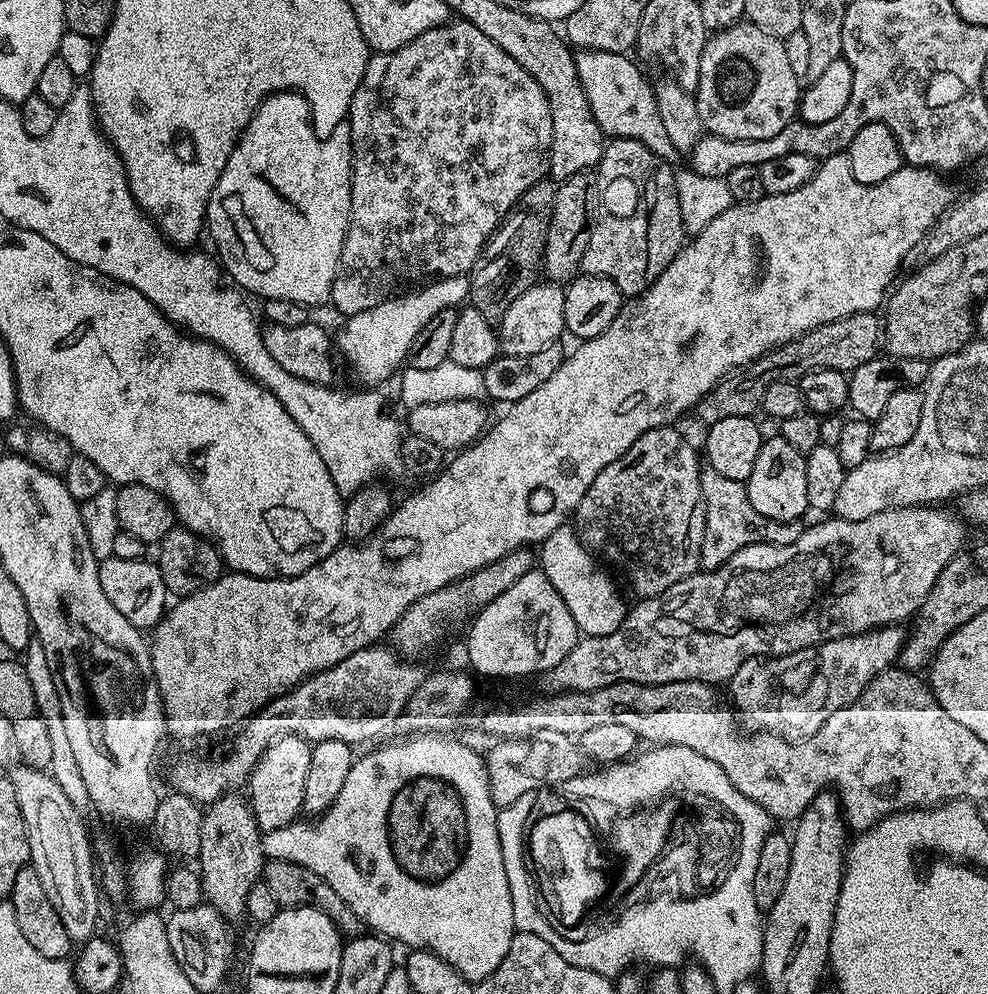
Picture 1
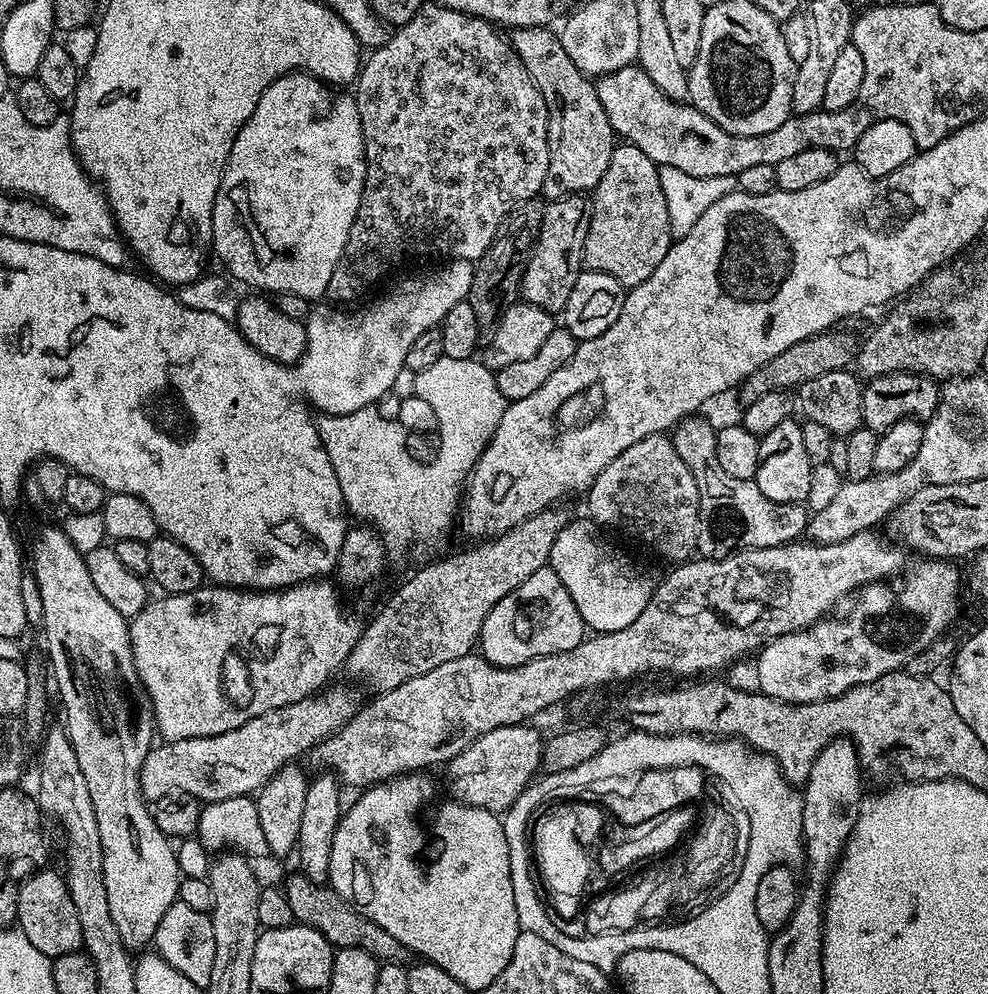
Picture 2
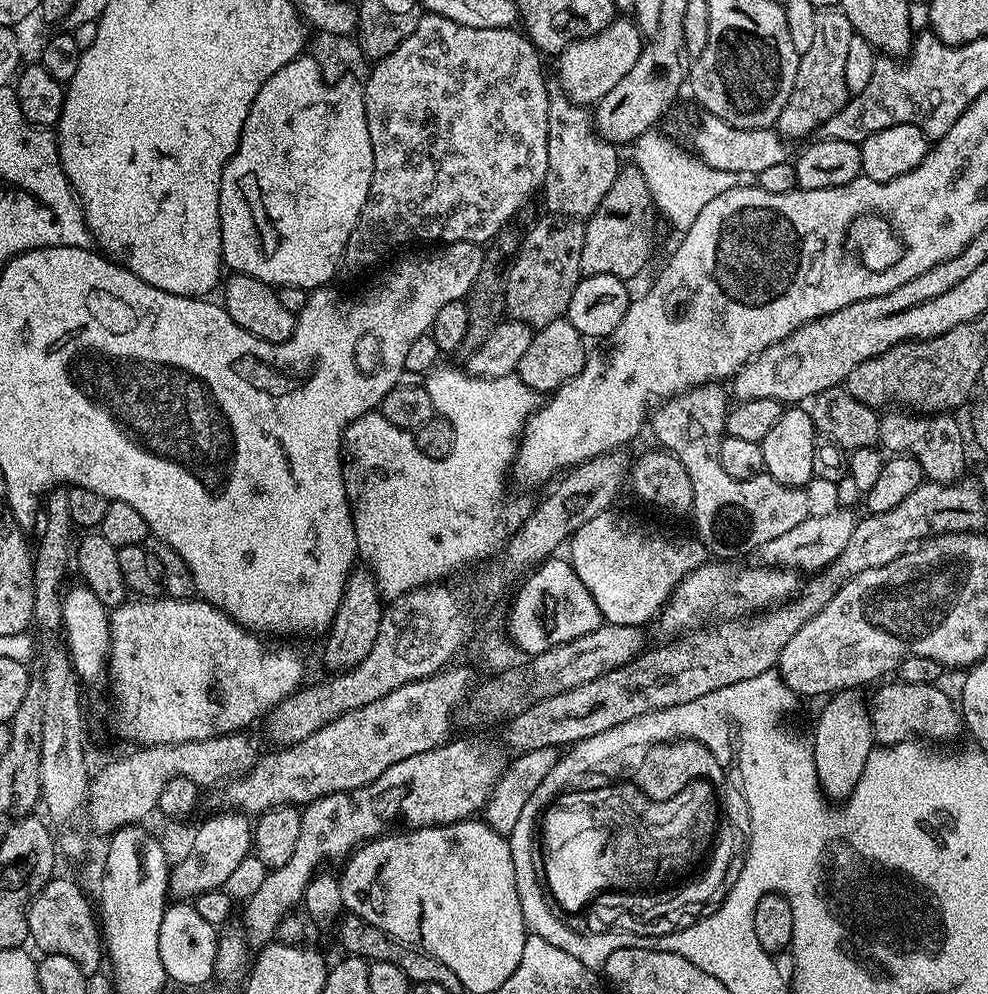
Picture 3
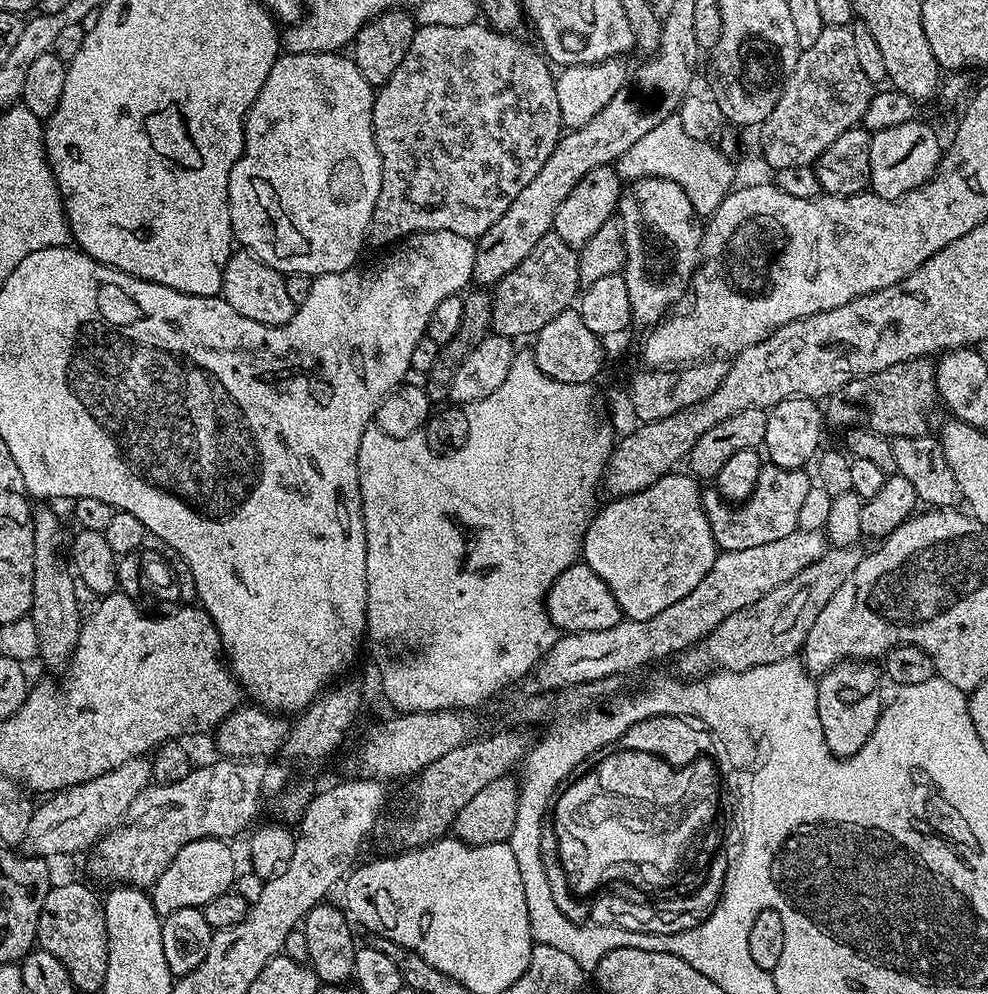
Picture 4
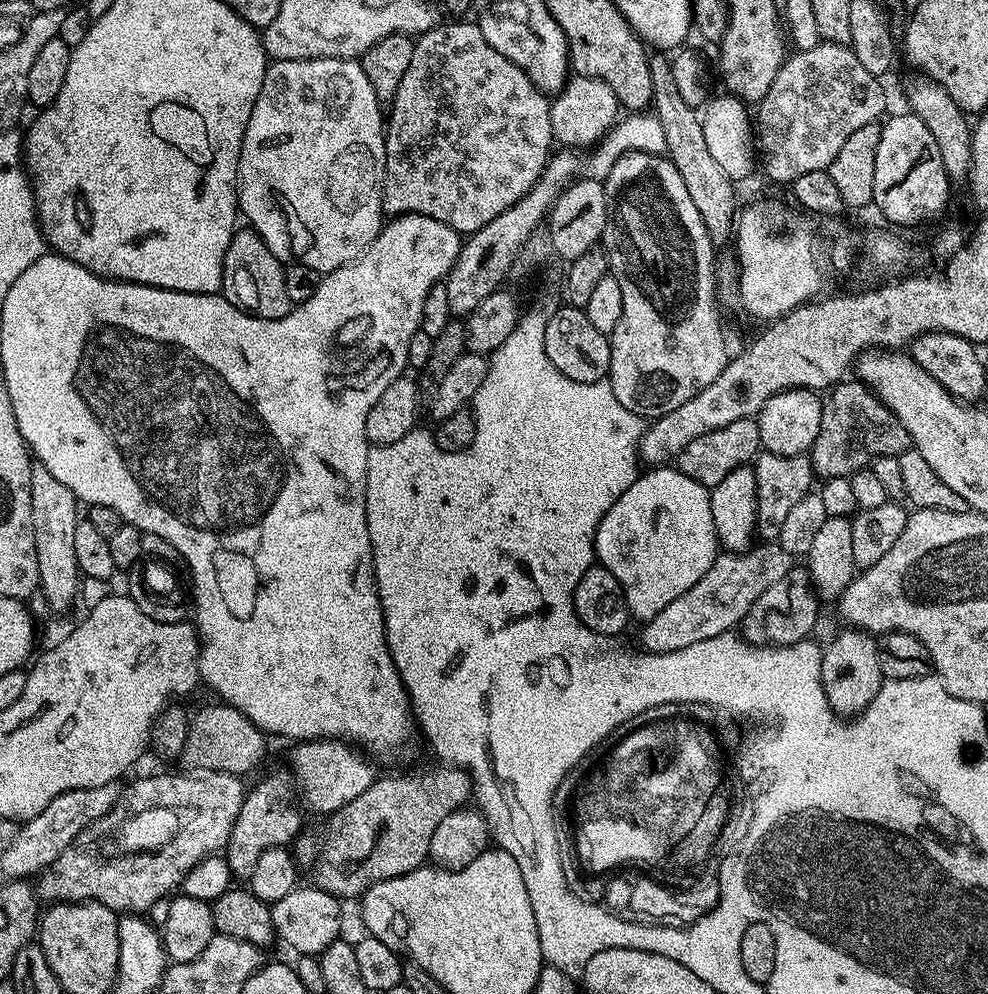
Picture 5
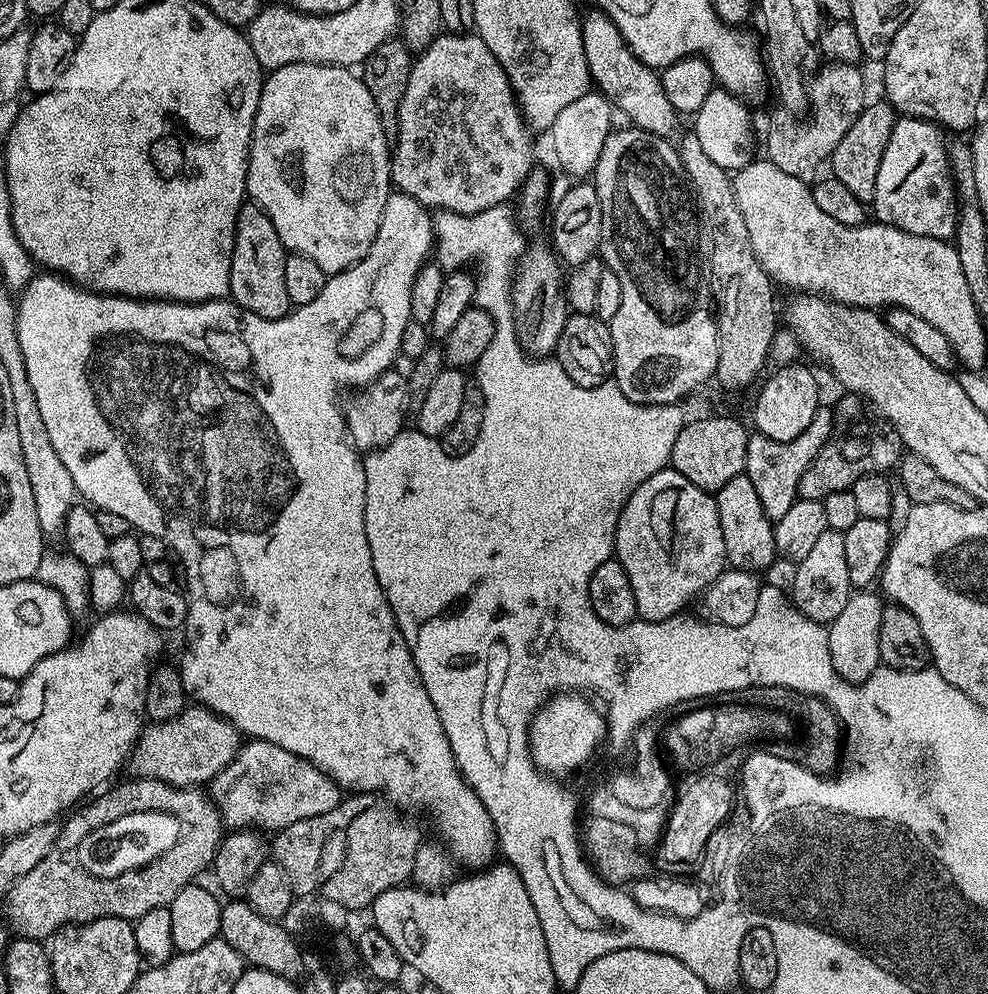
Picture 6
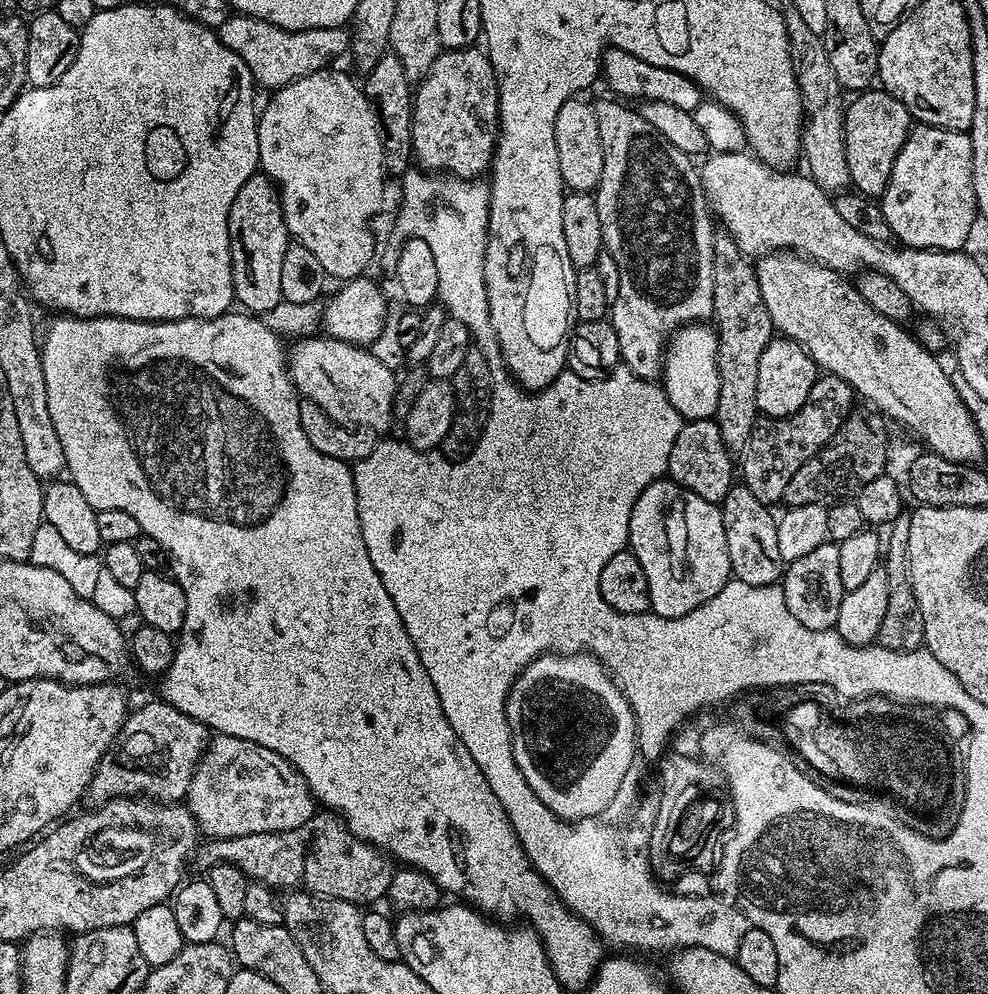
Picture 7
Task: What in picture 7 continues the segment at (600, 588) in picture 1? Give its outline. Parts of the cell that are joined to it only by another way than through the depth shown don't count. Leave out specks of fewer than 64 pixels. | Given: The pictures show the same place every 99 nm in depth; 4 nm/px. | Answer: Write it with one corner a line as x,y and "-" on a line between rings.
670,478
655,480
638,494
630,514
628,548
646,572
648,606
654,616
682,618
690,610
698,610
722,591
732,576
720,505
698,498

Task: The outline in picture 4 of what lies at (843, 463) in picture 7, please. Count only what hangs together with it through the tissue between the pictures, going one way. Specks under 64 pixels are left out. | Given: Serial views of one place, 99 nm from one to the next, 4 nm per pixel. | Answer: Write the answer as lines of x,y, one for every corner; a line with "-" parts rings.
928,358
907,360
846,382
846,386
827,397
826,420
839,430
866,428
889,438
923,436
929,431
928,411
937,404
935,363

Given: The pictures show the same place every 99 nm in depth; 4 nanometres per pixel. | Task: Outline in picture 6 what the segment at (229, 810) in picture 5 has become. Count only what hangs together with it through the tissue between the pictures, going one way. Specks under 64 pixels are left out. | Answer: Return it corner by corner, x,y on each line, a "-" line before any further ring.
178,788
178,796
174,796
174,802
180,802
178,812
180,837
170,850
166,850
161,856
141,868
131,869
129,872
118,874
117,877
96,877
81,868
78,863
71,859
68,861
65,853
50,852
46,858
42,858
42,862
38,862
38,866
34,866
34,870
22,874
22,878
18,878
18,882
14,882
14,886
10,886
10,890
2,897
4,916
9,920
7,923
11,931
31,940
44,942
60,928
83,926
98,918
122,918
135,922
150,910
169,907
175,895
188,884
193,883
199,872
207,873
211,869
212,859
216,857
216,851
222,839
220,812
216,809
215,802
205,793
203,796
202,793
200,788

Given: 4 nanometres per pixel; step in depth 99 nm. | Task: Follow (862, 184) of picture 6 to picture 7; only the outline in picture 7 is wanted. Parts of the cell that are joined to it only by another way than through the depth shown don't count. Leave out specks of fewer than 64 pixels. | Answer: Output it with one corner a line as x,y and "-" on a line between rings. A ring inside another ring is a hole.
865,90
844,110
844,145
846,166
850,166
851,187
864,196
879,198
884,195
894,170
894,162
914,127
911,114
890,93
-
877,91
877,92
876,92

